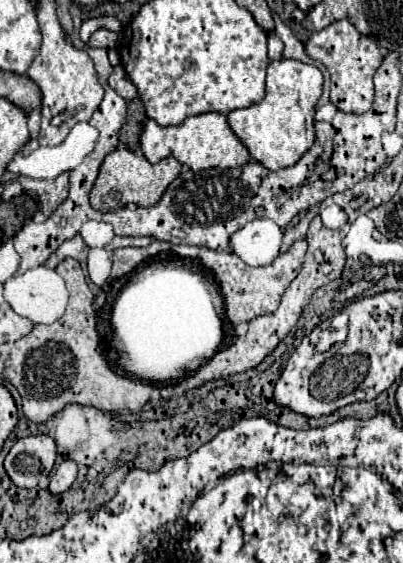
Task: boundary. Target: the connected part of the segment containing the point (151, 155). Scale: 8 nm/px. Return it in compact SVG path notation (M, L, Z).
M219 112L189 116L189 118L185 118L183 124L165 126L165 128L155 124L153 120L147 120L147 124L143 126L139 144L141 144L143 156L151 164L155 164L155 162L159 162L167 156L173 156L175 160L179 160L181 164L189 166L195 172L197 170L207 170L207 168L235 168L235 166L243 166L251 158L247 148L231 132L231 128L227 124L227 118Z

